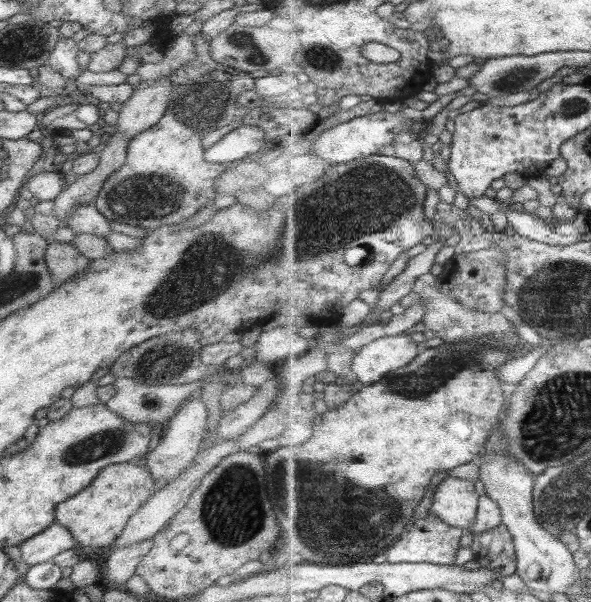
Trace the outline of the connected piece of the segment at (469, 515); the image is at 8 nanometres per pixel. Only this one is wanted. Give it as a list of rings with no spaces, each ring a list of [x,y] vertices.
[[[449,477],[438,485],[431,510],[445,523],[473,534],[479,521],[480,499],[475,481]]]

